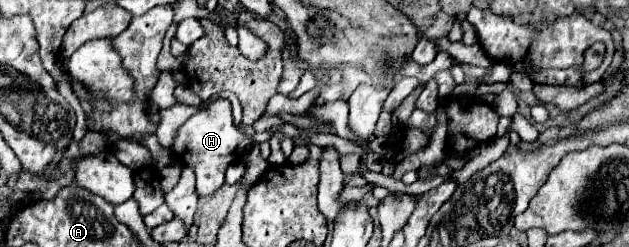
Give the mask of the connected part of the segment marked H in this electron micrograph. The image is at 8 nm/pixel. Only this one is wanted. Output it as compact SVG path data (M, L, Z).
M216 99L206 109L200 109L184 125L180 125L176 129L172 155L184 163L186 153L190 153L190 167L196 175L196 193L198 193L198 197L206 197L224 185L226 169L240 161L240 153L244 157L244 149L250 143L252 143L252 139L234 127L230 101L228 99Z

